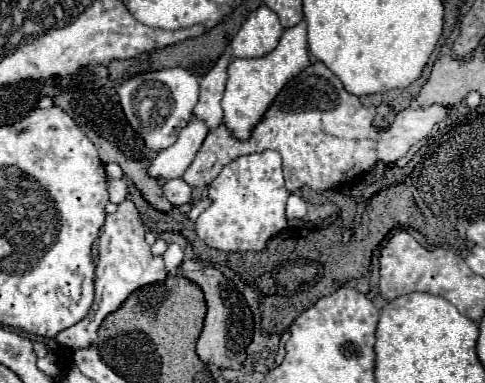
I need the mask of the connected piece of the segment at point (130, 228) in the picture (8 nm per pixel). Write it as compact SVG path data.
M125 200L119 204L117 212L107 214L105 224L101 226L101 234L99 234L99 260L97 260L97 272L95 272L95 300L93 306L89 310L89 314L65 328L63 332L59 332L55 336L55 340L67 350L67 354L63 354L63 362L67 364L71 360L71 352L77 346L89 346L89 344L97 344L97 330L99 324L103 322L103 318L111 312L115 312L125 300L127 296L151 282L157 280L165 280L167 278L167 268L163 264L161 256L153 256L151 246L145 242L145 226L139 218L139 210L131 200Z

